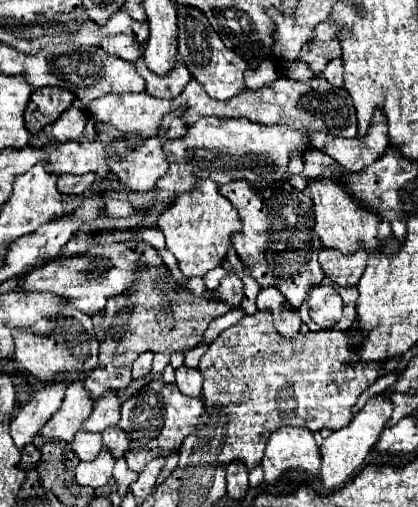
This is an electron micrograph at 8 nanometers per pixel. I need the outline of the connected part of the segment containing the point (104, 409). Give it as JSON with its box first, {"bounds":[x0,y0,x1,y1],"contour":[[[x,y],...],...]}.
{"bounds":[82,392,120,432],"contour":[[[106,392],[102,400],[96,400],[94,410],[90,418],[82,424],[82,428],[90,432],[102,432],[112,424],[118,424],[118,420],[120,420],[120,398],[116,396],[116,392]]]}

